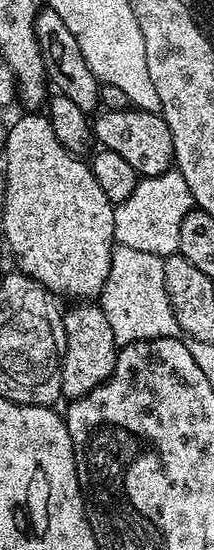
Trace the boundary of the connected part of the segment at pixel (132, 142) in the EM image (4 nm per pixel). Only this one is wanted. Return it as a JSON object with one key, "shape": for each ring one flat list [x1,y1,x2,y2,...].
{"shape":[[103,110,93,120,94,138,105,150,120,153,132,169,136,169,139,177,164,175,171,170,174,161,174,142,172,129,168,129,168,121,157,111,129,111]]}

